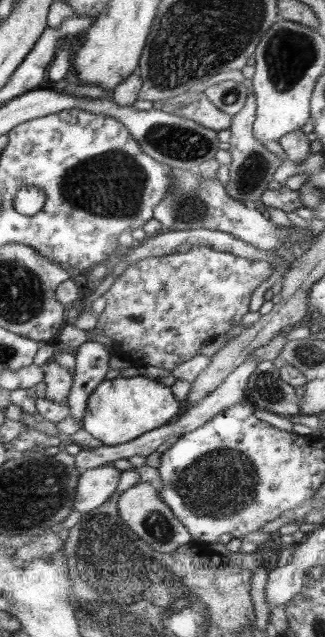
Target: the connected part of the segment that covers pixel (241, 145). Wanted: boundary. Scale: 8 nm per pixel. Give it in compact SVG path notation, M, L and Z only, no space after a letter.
M249 92L243 108L232 115L229 153L229 181L225 186L227 194L232 199L244 203L246 207L255 208L260 202L261 194L268 189L268 183L273 180L276 169L285 161L267 150L253 135L253 124L256 120L256 95Z

